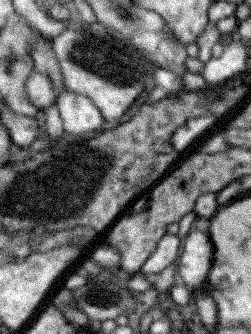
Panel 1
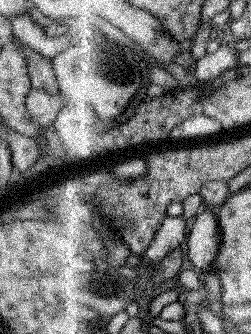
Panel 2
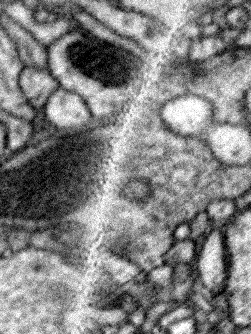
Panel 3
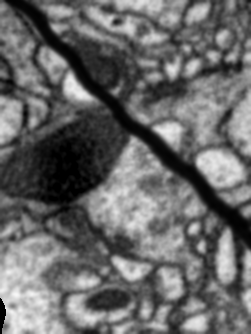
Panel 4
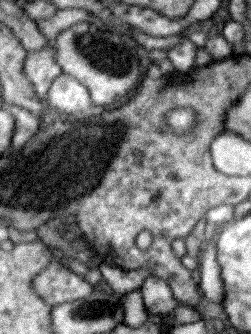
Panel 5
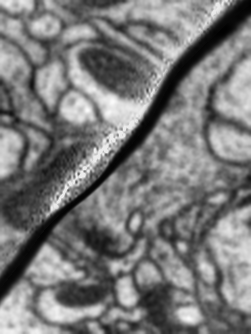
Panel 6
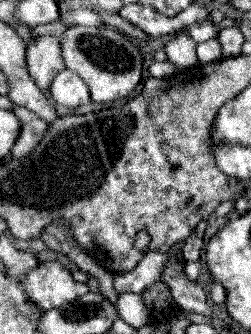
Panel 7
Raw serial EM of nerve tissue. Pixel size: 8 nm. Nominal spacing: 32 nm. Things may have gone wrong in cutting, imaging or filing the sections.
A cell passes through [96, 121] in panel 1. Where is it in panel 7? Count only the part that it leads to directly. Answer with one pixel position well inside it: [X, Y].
[68, 89]

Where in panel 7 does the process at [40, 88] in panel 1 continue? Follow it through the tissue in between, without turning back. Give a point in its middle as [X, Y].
[44, 52]

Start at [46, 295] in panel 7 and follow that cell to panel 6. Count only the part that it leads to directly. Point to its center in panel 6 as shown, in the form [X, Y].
[43, 265]

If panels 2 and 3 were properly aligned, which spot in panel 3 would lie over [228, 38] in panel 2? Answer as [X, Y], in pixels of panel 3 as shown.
[223, 24]

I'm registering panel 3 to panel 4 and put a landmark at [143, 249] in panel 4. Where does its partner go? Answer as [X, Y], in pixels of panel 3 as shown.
[133, 251]

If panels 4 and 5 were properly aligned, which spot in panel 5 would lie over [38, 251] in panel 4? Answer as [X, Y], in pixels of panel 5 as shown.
[29, 259]

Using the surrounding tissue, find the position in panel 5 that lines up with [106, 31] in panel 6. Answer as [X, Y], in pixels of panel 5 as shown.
[100, 15]

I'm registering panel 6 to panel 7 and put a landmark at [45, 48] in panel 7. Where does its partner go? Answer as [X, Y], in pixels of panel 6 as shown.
[52, 65]

